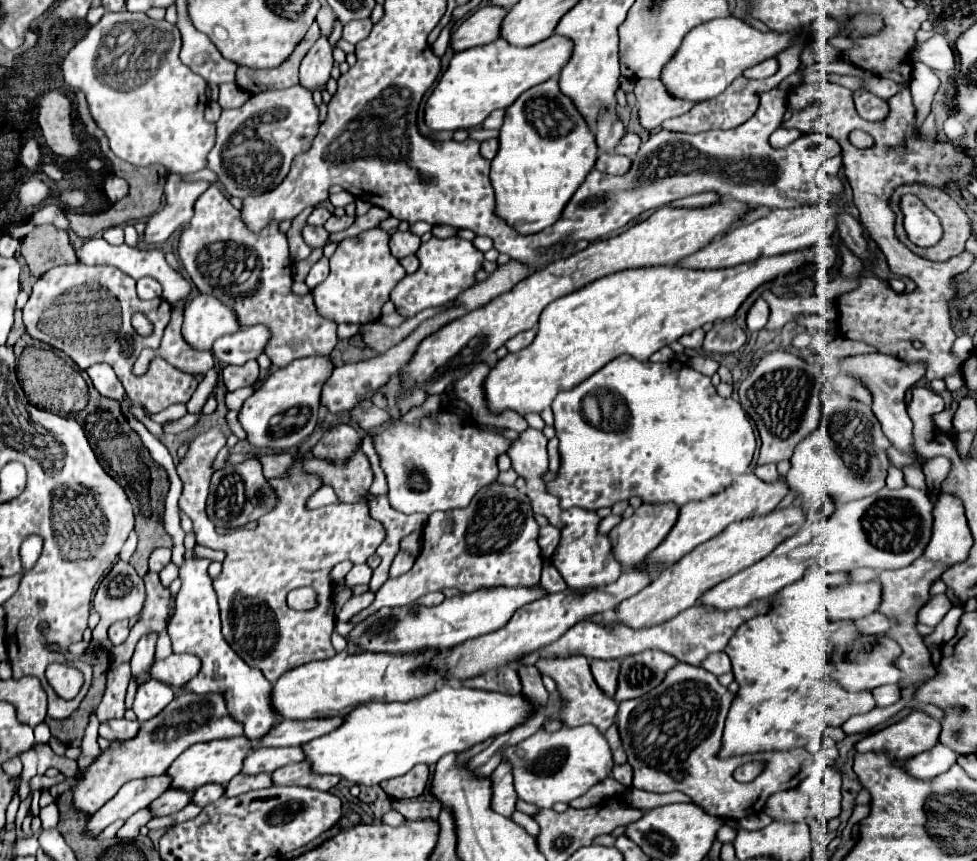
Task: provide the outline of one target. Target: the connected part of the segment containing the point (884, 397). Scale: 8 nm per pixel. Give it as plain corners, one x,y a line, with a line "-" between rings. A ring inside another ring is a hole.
873,353
873,355
859,355
859,357
849,357
843,359
843,369
851,375
857,375
871,391
873,391
873,413
877,415
877,419
883,425
883,433
887,433
887,437
891,439
891,445
895,449
899,449
901,453
909,455
915,463
923,463
923,459
919,459
911,447
913,443
913,421
907,413
907,405
905,405
905,393
909,387
913,387
917,381
921,381
925,377
927,365
923,361
919,363
907,363
903,359
891,357
891,355
883,355
883,353

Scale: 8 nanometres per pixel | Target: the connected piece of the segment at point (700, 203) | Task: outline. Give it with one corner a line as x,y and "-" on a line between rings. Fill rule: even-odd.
701,193
701,195
693,195
693,197
685,197
681,201
675,201
671,203
673,207
705,207
705,205
711,205
719,201
719,195
713,195
713,193

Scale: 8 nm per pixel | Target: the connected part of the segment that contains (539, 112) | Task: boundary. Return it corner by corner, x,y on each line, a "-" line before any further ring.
557,79
541,83
513,103
505,113
499,153
491,161
495,215
521,235
533,235
557,223
567,201
585,181
597,159
595,135
585,127
573,103
557,91

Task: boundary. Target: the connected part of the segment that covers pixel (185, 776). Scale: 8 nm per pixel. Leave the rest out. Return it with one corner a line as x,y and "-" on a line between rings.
247,735
229,737
229,739
213,739
205,743
195,743
189,747
183,755
179,755
169,767
167,775
173,775
173,787
189,787
189,791
195,791
201,785
207,783
229,783
237,773
243,769
243,759
253,749
251,739

